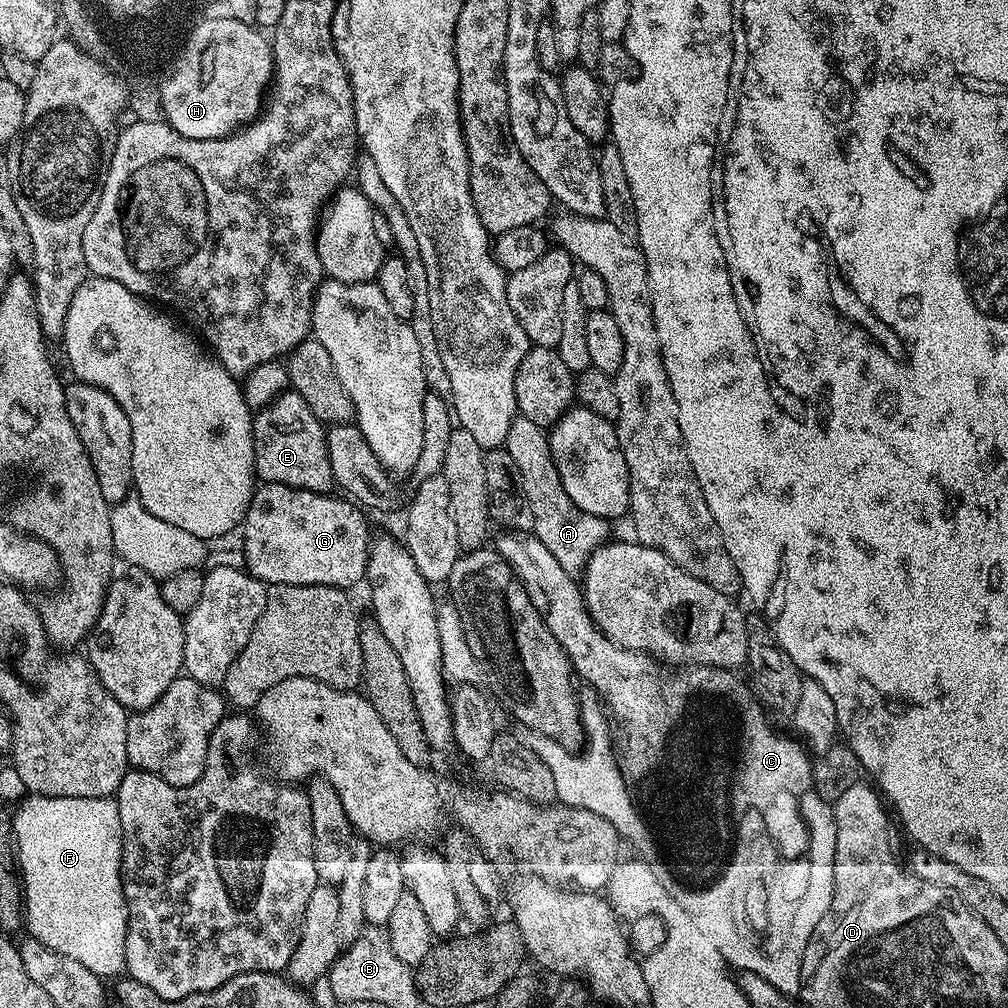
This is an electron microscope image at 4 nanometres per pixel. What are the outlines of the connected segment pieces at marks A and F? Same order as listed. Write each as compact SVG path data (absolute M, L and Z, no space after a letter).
M517 415L502 447L510 454L519 491L523 492L530 506L532 532L540 539L542 546L546 546L546 550L550 550L550 554L558 558L562 570L573 574L583 573L590 554L594 554L594 550L598 550L609 539L609 521L594 514L586 514L586 510L578 510L578 506L570 502L570 494L566 494L562 478L558 478L558 470L550 454L548 432L534 426L530 418Z
M35 794L25 795L24 799L19 801L17 812L12 816L12 839L14 841L14 860L18 865L18 879L22 885L22 903L24 905L24 920L26 928L28 924L30 936L37 939L38 942L44 943L50 950L56 951L58 954L64 954L69 958L74 958L75 961L82 962L82 966L92 970L94 974L103 978L116 978L125 971L124 966L124 947L126 946L126 930L128 929L128 904L124 900L124 887L122 886L122 878L120 877L120 859L122 858L122 826L118 818L118 806L115 799L112 798L58 798L57 796L37 796Z

